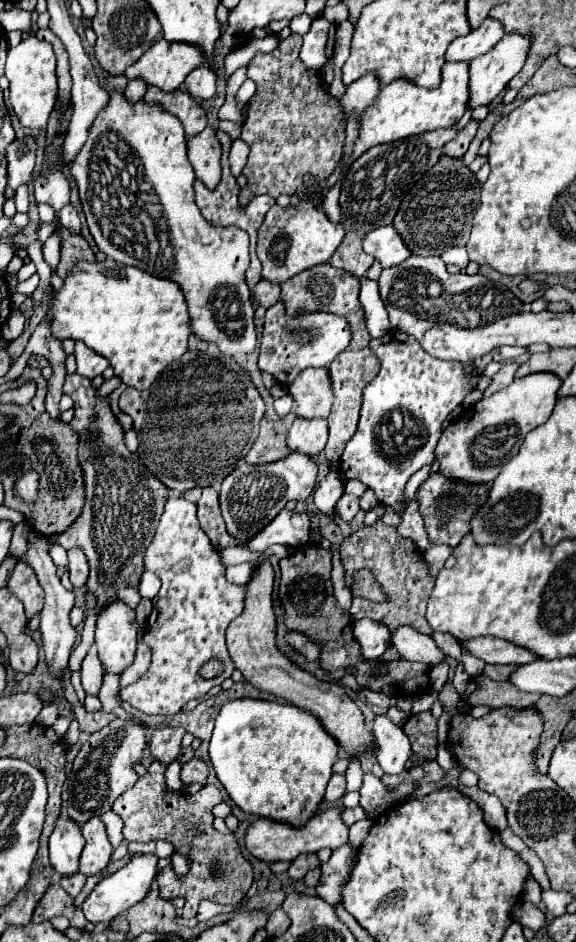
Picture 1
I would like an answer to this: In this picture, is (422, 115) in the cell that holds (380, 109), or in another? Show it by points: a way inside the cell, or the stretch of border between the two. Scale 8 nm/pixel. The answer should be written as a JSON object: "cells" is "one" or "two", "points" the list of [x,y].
{"cells":"one","points":[[412,106]]}

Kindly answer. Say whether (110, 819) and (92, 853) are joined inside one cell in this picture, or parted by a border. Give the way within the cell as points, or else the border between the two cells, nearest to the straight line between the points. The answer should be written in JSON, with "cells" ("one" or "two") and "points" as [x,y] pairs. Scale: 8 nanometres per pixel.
{"cells":"two","points":[[101,817],[103,824],[105,824],[106,826],[106,831],[109,840],[111,841],[111,844],[113,845],[114,849]]}

